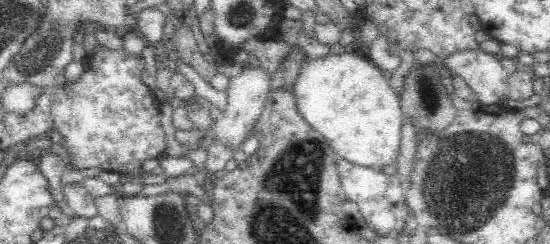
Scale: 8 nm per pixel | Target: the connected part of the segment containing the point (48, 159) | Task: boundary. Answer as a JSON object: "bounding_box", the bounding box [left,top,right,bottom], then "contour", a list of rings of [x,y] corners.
{"bounding_box":[39,153,76,218],"contour":[[[40,153],[41,164],[39,165],[39,172],[46,179],[48,189],[52,195],[54,207],[58,207],[62,215],[66,217],[76,218],[76,214],[68,202],[64,194],[65,186],[61,183],[61,176],[68,168],[65,163],[55,154]]]}

